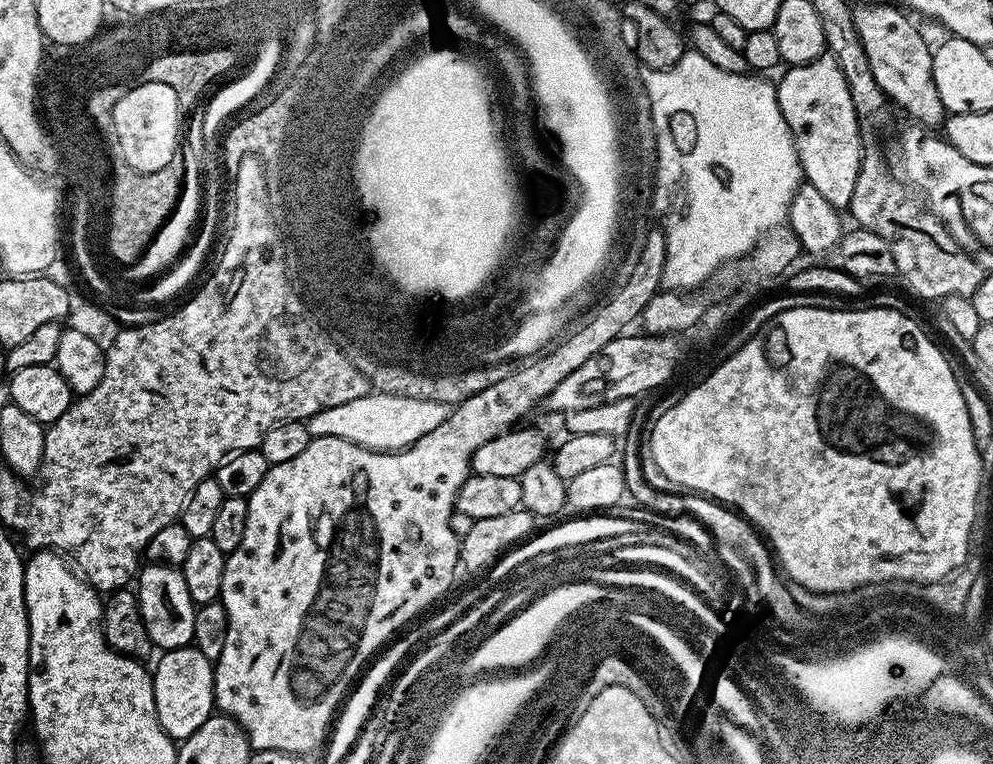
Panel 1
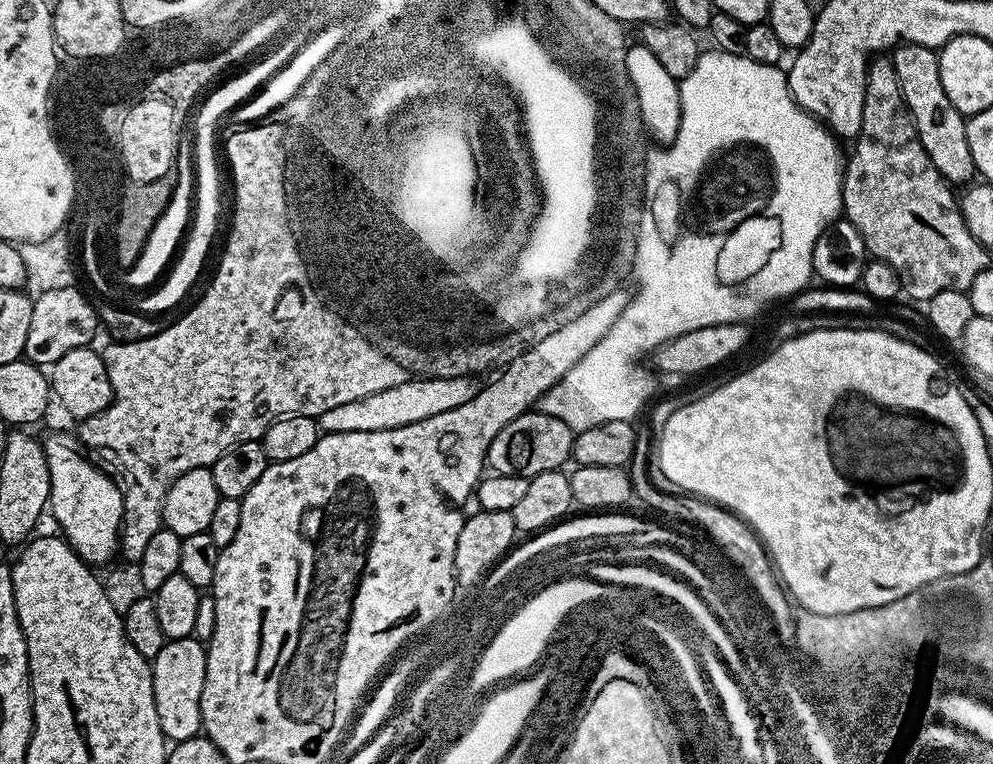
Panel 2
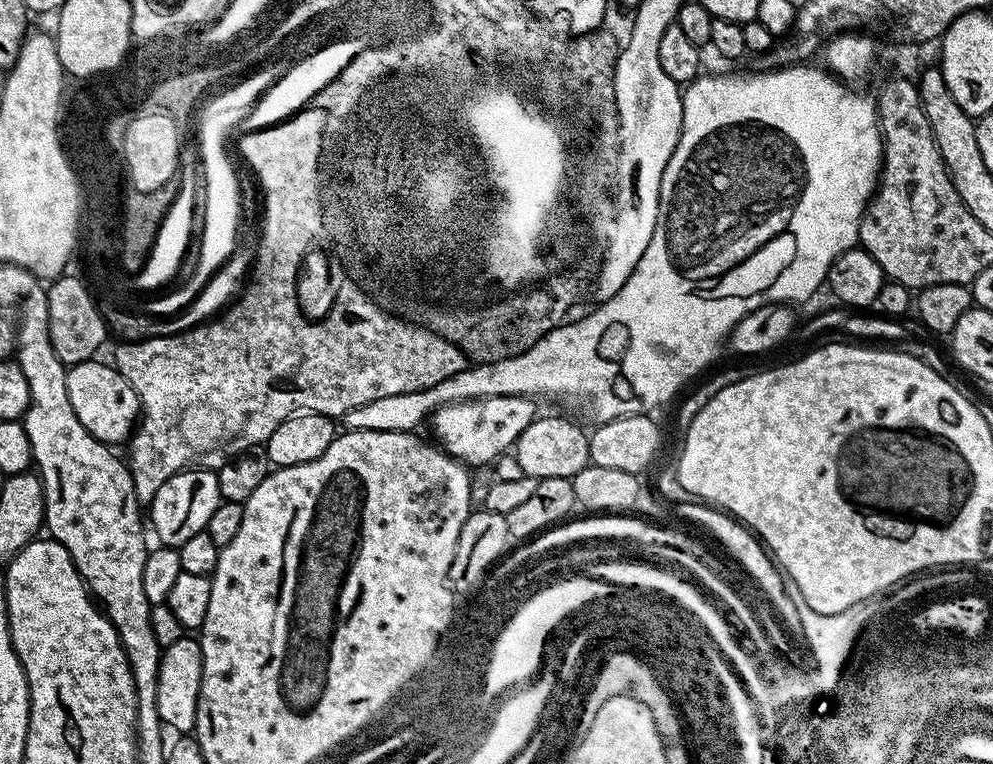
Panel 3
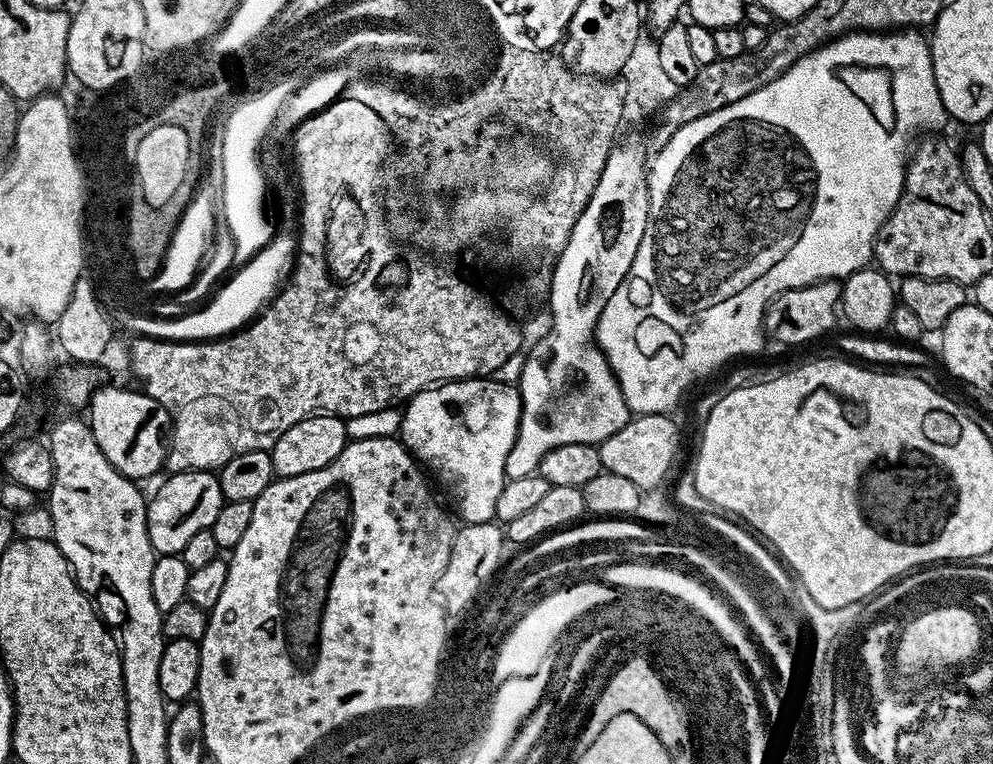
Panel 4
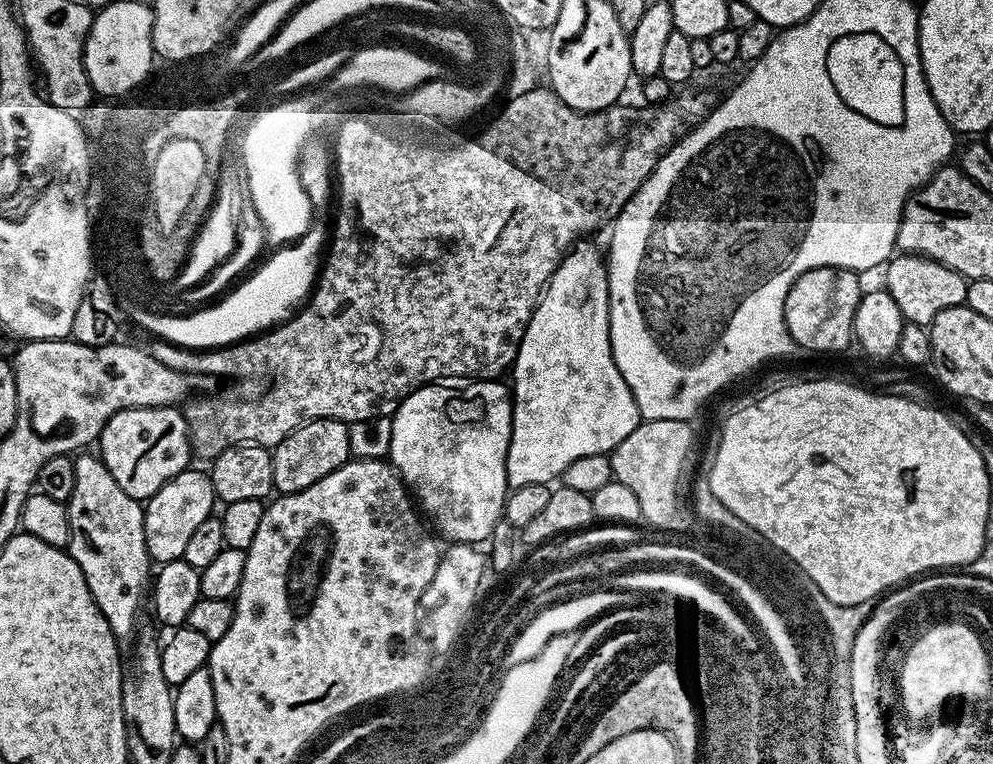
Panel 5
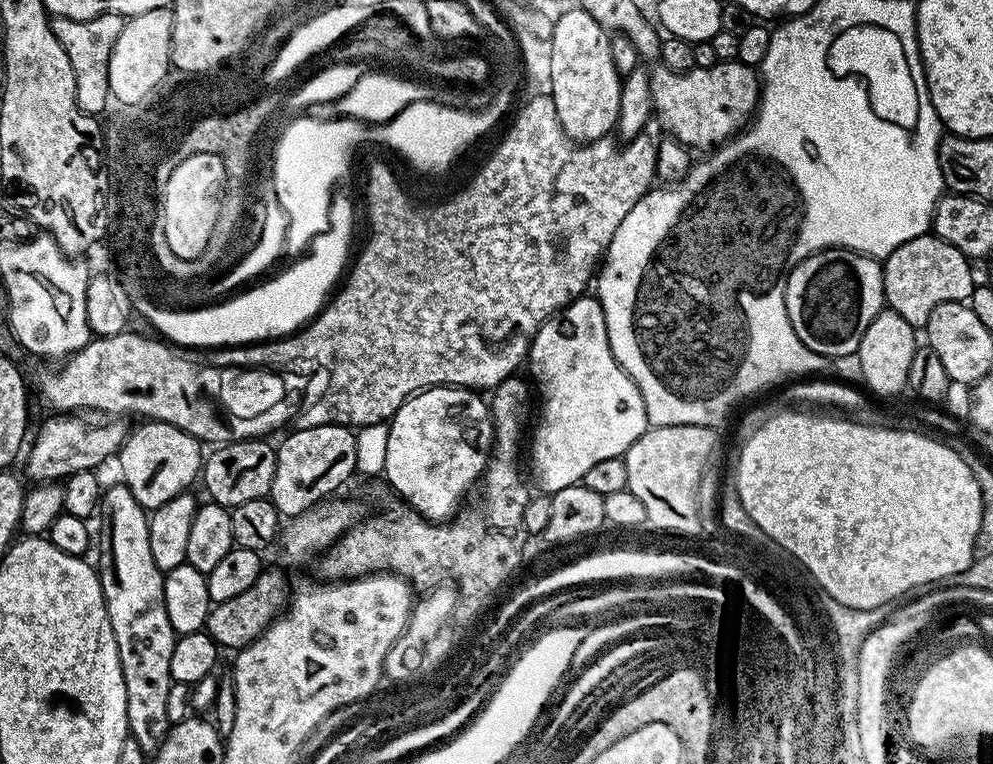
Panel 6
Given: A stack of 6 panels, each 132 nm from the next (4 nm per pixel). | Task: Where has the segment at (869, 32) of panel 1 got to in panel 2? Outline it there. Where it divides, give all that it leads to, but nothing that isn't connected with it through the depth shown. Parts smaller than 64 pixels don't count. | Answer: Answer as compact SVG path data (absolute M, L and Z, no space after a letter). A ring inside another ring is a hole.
M901 44L891 53L890 59L898 74L908 113L916 120L918 138L922 138L922 146L926 146L926 154L930 154L930 162L934 162L938 174L949 185L967 185L977 171L970 154L970 142L966 142L966 117L950 98L946 98L946 90L942 90L939 55L926 46Z

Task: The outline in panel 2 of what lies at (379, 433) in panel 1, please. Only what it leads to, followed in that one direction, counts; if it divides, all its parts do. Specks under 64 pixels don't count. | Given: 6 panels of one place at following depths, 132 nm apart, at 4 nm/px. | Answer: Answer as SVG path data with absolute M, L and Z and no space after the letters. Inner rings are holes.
M474 376L409 378L402 386L394 386L394 390L382 390L382 394L374 394L370 398L362 398L358 402L346 402L346 406L326 410L326 414L319 416L318 423L321 433L324 434L397 428L406 426L410 422L422 422L422 418L443 414L445 410L454 410L454 406L463 406L465 402L470 402L470 398L474 398L474 394L480 392L481 387L481 381Z

